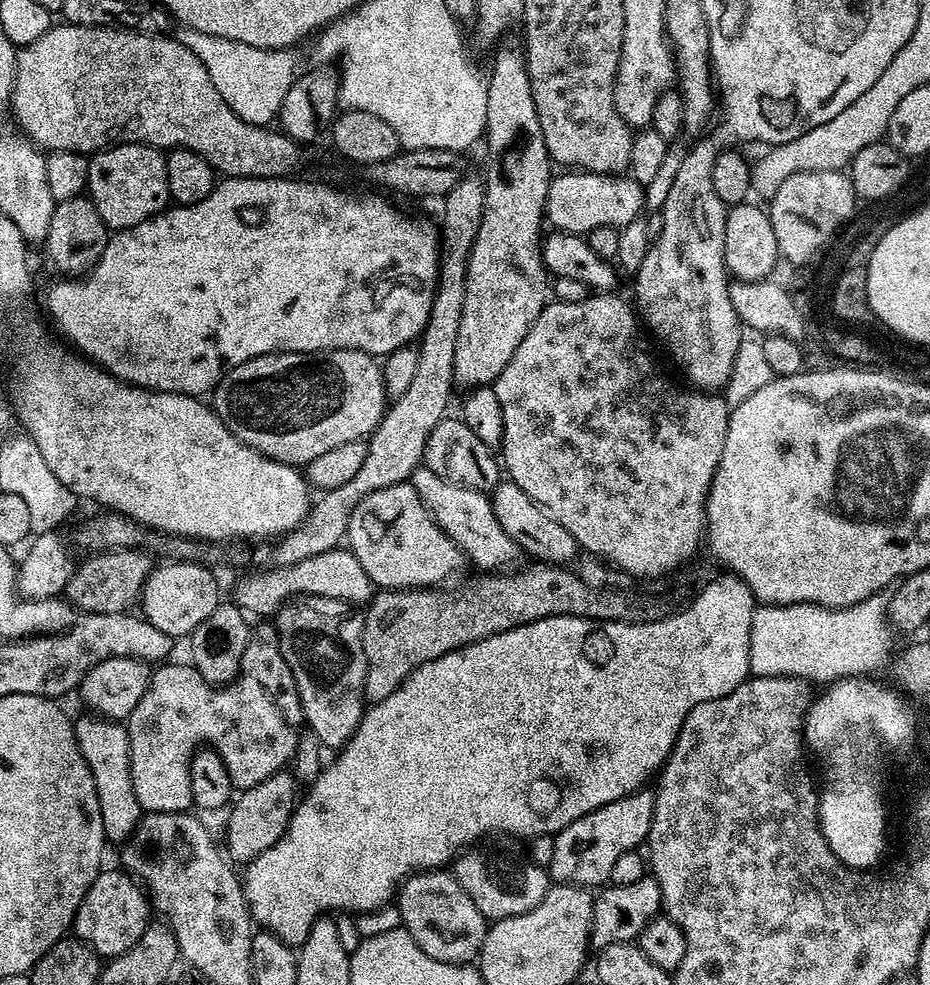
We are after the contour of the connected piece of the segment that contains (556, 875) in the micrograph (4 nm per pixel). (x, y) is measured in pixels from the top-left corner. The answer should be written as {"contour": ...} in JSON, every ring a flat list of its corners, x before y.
{"contour":[[641,790,570,822,570,826,555,833,554,859,546,869,549,877,557,884,579,884,589,890,595,889,595,884,603,885,614,861,621,854,637,851,647,841,655,801,651,791]]}

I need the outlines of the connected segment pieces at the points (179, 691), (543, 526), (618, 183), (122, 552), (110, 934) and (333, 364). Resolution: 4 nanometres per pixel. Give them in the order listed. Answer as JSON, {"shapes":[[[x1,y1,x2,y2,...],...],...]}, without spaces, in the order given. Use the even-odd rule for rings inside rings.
{"shapes":[[[260,622,257,628,255,625,248,637,246,654,242,654,240,674,227,687,208,684,191,663,172,663,161,663,149,675,146,694,142,694,138,706,134,706,126,721,134,794,138,794,138,802,145,813,187,812,193,807,190,762,205,742,210,742,211,748,227,759,232,787,236,790,258,786,258,782,266,782,266,778,275,772,285,771,293,763,300,729,304,724,303,712,293,674,286,665,286,658,282,658,275,623]],[[500,482,491,493,491,502,494,515,502,530,513,539,513,542,520,548,521,553,532,555,531,559,545,564,559,564,561,566,571,565,571,560,578,553,576,539,556,521,549,512,530,494,524,493,522,489,511,482]],[[564,170,553,175,548,191,548,207,546,220,553,229,561,232,574,232,587,234,599,227,625,228,634,218,638,218,644,212,644,185,633,180,628,174,613,174,607,176,601,172,581,172,579,170]],[[137,547,112,549,89,555,86,559,73,569,63,591,65,600,83,612,118,613,131,609,154,567,144,550]],[[101,870,94,878,90,890,86,890,86,898,82,898,82,906,78,906,78,914,74,918,72,928,75,939,92,947,101,958,120,956,148,929,150,923,150,901,139,880,129,876,123,870,108,872]],[[335,348,332,352,271,352,265,356,250,358,246,362,231,368,224,379,216,385,210,396,210,404,216,415,227,423,229,430,242,443,254,450,258,450,266,458,276,460,280,464,293,466,307,466,310,462,314,462,314,458,319,458,321,454,327,454,329,450,334,450,334,446,342,446,346,442,354,442,371,436,373,430,380,425,380,420,385,414,389,400,390,397,385,388,383,370,378,363,377,357,369,356,366,352,346,350,345,348]]]}

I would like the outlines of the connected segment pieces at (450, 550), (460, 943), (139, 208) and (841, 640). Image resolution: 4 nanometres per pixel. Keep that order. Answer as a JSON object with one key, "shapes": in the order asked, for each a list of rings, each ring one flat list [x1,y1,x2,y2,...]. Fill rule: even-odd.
{"shapes":[[[405,482,398,485,386,486,385,489,374,490,373,493,366,494,364,498,357,504,357,508,353,510,352,517,349,520,348,531,346,535,346,544,352,553,358,558,358,562,362,562,362,570,366,570,366,574,370,577,373,585,380,590,395,590,398,588,434,588,443,585,447,576,452,576,460,568,460,563,465,563,466,557,460,550,459,546,441,530,436,524,434,517,428,512,427,506,423,504,422,498,418,496,412,488,411,483]],[[451,871,413,872,400,885,394,904,401,912,403,928,430,958,451,964,472,964,479,957,489,921,484,919,478,906,474,906,474,898,462,890]],[[116,142,100,149,88,161,86,195,94,202,102,222,109,230,138,226,169,207,166,156,159,148,148,144]],[[880,594,845,608,760,604,750,622,748,671,752,676,797,676,813,685,827,686,841,678,875,673,872,671,884,663,885,667,894,652,892,636,888,602]]]}

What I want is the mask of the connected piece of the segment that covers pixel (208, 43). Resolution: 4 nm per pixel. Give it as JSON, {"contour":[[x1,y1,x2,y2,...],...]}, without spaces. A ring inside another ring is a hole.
{"contour":[[183,26,177,29,174,39,186,46,186,50,198,54,202,66,206,66,206,74,210,74,210,82,214,82,218,94,222,94,222,102,226,102,226,106,230,106,242,122,268,126,277,119,282,98,302,68,295,51,265,50,258,46,246,46,246,42,202,34,202,30]]}

